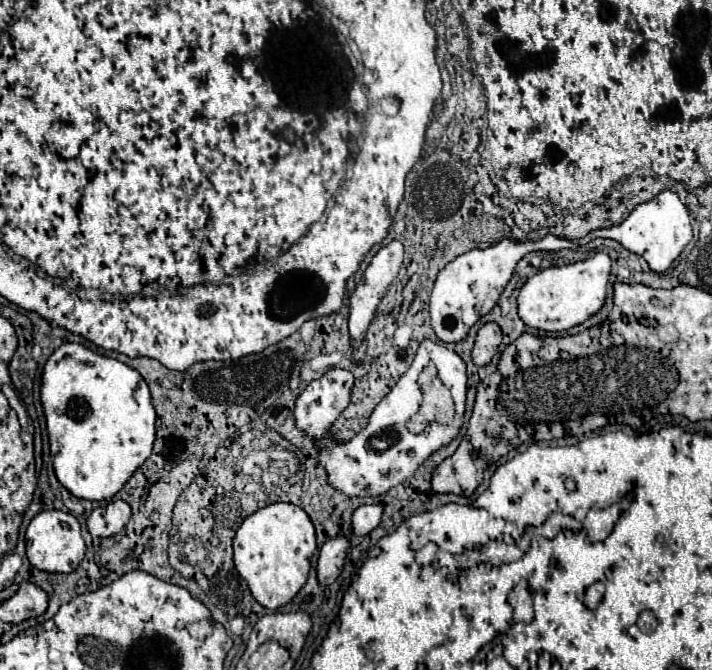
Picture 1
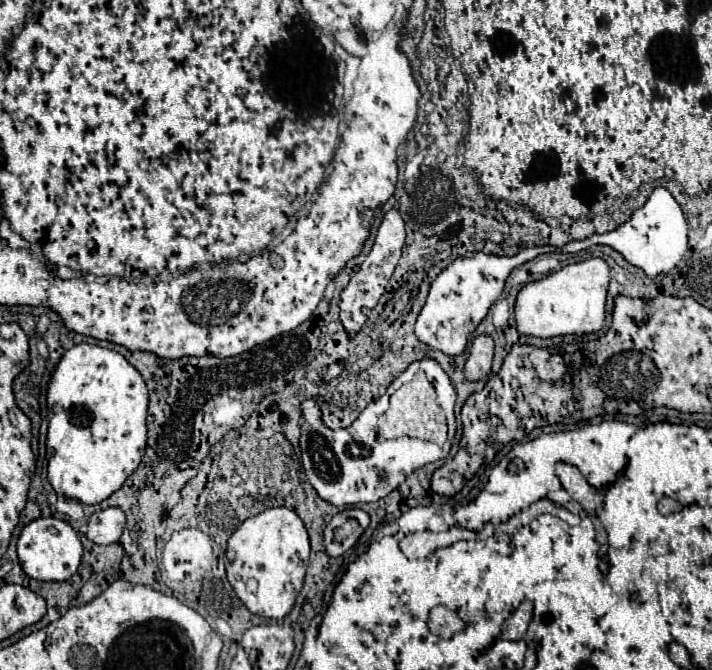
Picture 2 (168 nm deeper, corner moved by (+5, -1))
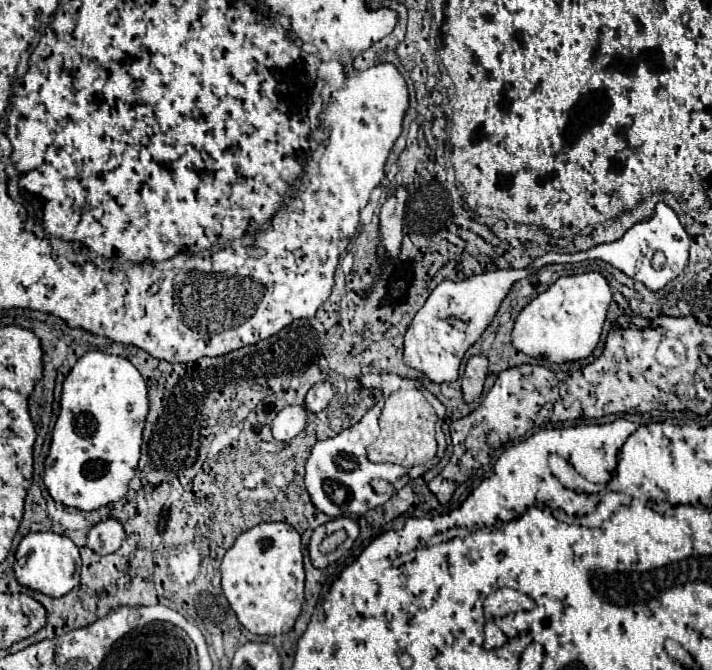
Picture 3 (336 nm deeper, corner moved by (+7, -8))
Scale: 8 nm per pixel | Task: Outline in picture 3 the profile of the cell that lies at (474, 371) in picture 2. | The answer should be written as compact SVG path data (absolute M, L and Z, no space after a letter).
M483 354L471 356L467 360L461 384L463 384L463 398L465 402L475 402L479 400L481 392L483 392L483 384L485 384L485 376L487 376L487 368L489 368L489 360Z

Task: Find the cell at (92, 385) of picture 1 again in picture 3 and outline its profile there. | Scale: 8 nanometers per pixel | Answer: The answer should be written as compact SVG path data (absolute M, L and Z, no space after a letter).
M99 350L85 352L67 374L61 390L61 412L53 428L53 440L45 458L45 488L55 502L89 512L121 500L127 494L129 480L135 476L141 434L147 417L147 386L139 370L121 356L103 354Z

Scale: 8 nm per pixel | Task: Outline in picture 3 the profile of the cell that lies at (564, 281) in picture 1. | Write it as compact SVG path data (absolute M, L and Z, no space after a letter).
M599 272L563 276L519 312L511 334L513 346L533 358L547 358L555 364L587 358L599 342L609 302L611 288Z

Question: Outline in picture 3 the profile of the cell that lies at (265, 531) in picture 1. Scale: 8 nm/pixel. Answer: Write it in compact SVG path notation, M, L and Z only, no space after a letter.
M261 522L251 530L243 532L235 544L227 550L221 562L221 576L223 576L223 594L229 600L231 608L237 614L237 620L253 634L259 636L275 636L289 632L301 612L303 606L303 584L305 584L305 570L303 570L303 544L297 530L285 522Z

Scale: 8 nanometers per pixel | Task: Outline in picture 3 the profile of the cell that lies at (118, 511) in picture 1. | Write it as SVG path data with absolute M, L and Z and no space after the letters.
M107 518L91 528L87 536L87 546L97 554L111 554L121 546L123 540L125 540L125 530L121 522L115 518Z

